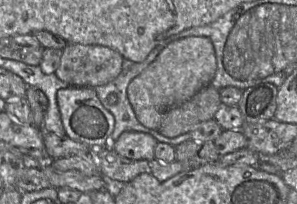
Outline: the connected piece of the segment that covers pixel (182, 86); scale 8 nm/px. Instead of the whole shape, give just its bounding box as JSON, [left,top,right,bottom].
[127,36,216,130]

